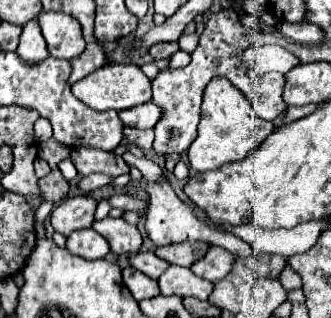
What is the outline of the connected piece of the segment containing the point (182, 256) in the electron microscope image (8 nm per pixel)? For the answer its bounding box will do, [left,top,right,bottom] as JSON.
[154,241,208,267]

